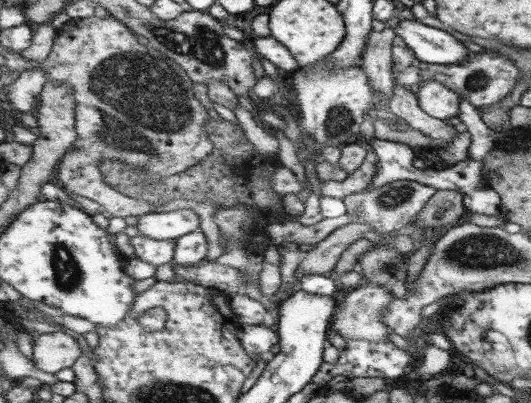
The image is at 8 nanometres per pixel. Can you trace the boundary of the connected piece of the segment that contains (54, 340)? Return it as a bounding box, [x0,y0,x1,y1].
[32,330,83,374]

